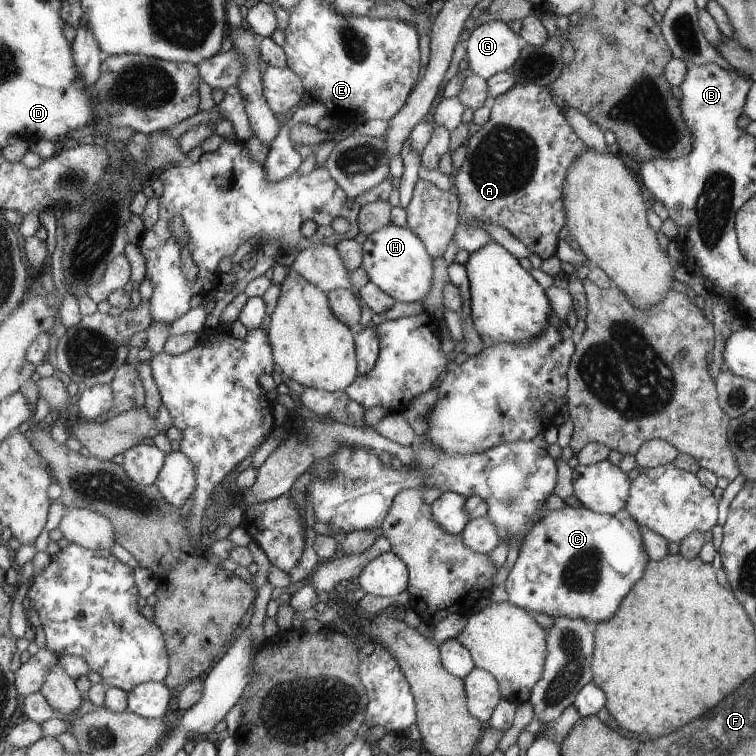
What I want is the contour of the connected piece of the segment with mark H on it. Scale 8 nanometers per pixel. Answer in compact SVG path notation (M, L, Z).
M389 223L366 236L361 245L360 267L365 270L369 281L376 283L393 300L417 302L423 300L429 291L431 257L417 234L407 227Z

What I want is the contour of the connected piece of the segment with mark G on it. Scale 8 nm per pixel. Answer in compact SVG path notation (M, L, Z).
M501 20L475 25L466 33L464 40L467 68L483 80L507 71L509 66L516 64L524 50L521 36L515 34L508 24Z

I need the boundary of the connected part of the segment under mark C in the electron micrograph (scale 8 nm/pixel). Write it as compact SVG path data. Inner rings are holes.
M565 505L561 509L547 511L529 528L503 586L507 601L523 610L551 617L583 618L599 624L608 621L616 613L620 602L644 576L649 561L640 526L627 510L623 508L615 514L599 514L583 506L572 508Z

